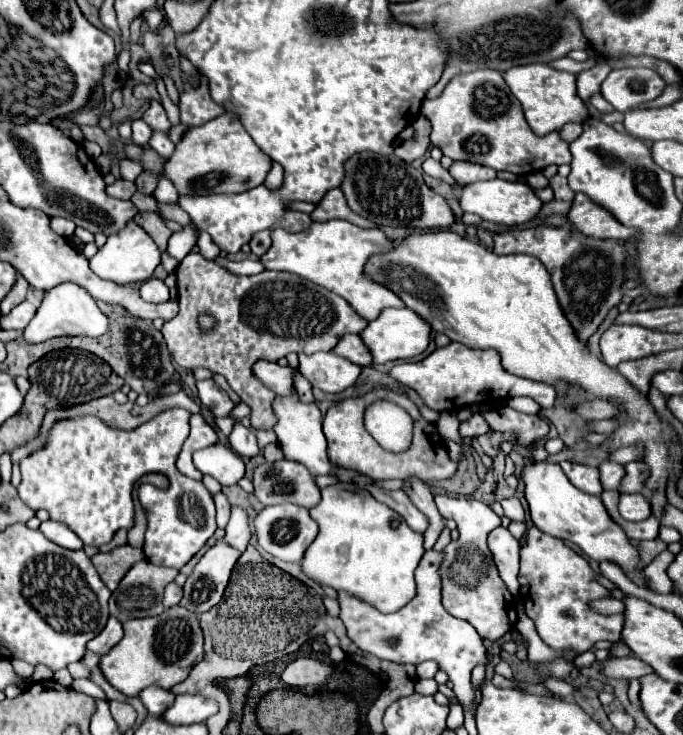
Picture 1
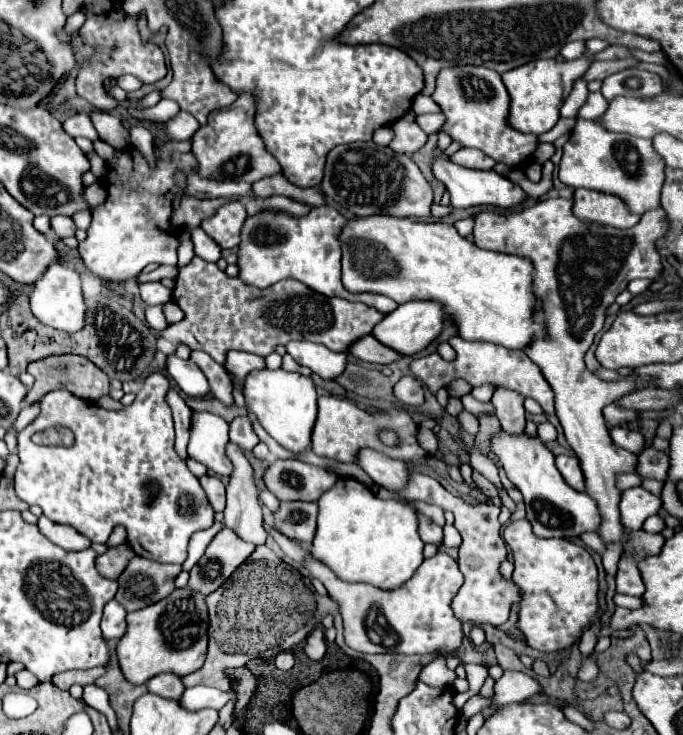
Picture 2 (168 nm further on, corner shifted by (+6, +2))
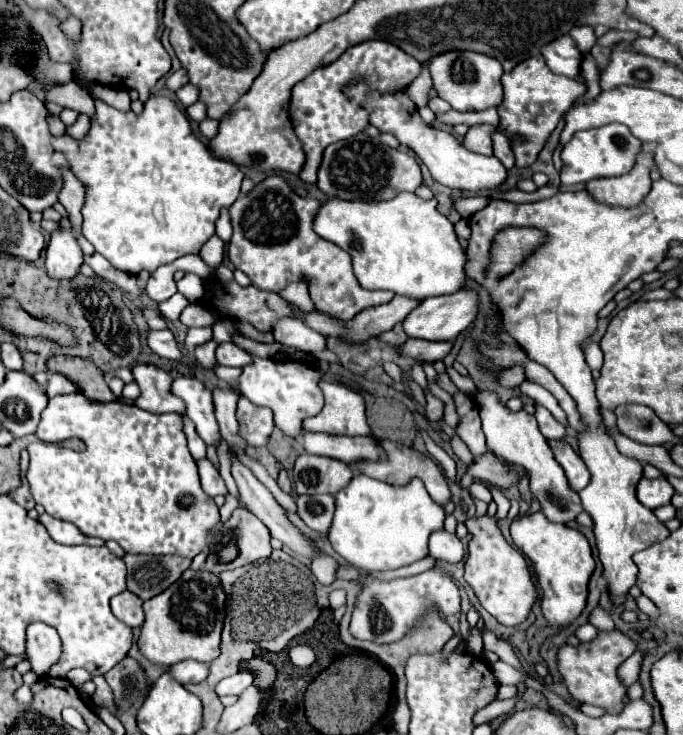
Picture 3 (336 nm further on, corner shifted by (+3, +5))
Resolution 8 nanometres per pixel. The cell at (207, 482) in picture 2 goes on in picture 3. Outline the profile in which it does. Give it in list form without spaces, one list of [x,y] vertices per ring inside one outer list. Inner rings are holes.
[[[208,458],[204,460],[198,460],[198,472],[200,472],[200,480],[202,480],[202,490],[210,496],[210,498],[216,498],[216,496],[226,496],[226,484],[220,476],[220,472],[210,464]]]

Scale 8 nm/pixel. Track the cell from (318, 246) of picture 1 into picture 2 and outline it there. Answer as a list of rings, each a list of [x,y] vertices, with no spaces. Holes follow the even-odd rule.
[[[329,205],[313,207],[305,217],[289,217],[289,213],[273,213],[259,209],[255,215],[247,215],[241,229],[241,243],[237,253],[239,277],[247,285],[257,285],[261,289],[281,281],[297,279],[309,289],[325,297],[341,297],[347,301],[359,301],[375,307],[381,313],[391,313],[397,303],[385,295],[377,293],[349,293],[341,285],[341,243],[337,233],[347,223],[347,219]]]

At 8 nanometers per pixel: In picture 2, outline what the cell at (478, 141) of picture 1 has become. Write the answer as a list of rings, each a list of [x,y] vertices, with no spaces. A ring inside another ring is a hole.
[[[477,65],[443,69],[437,75],[437,89],[431,97],[439,103],[443,115],[447,117],[443,131],[447,131],[463,147],[481,149],[485,155],[509,167],[517,167],[527,161],[529,155],[533,155],[537,147],[537,137],[519,133],[507,125],[509,95],[501,81],[501,75],[493,69]]]

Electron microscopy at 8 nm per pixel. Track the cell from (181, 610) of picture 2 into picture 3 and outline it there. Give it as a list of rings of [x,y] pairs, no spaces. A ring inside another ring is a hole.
[[[186,570],[164,594],[144,602],[146,620],[140,628],[138,650],[156,666],[170,668],[180,660],[212,662],[220,654],[220,632],[224,624],[224,592],[216,574]]]

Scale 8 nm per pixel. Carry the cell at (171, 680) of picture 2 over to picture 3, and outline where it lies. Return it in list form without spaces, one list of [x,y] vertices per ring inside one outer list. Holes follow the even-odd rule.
[[[184,660],[178,662],[174,666],[170,666],[168,670],[172,674],[172,678],[180,684],[188,684],[188,682],[202,682],[208,676],[208,664],[200,664],[196,660]]]

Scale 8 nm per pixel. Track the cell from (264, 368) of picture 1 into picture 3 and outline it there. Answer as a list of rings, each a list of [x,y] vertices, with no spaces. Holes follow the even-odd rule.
[[[232,342],[220,344],[216,350],[216,358],[218,358],[218,364],[232,366],[232,368],[244,368],[244,366],[252,364],[252,356],[244,348],[240,348]]]

